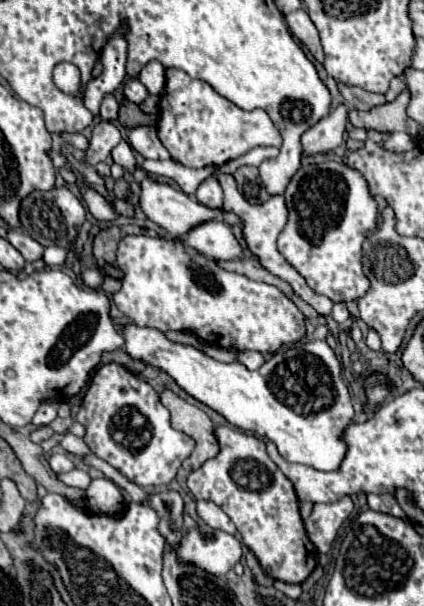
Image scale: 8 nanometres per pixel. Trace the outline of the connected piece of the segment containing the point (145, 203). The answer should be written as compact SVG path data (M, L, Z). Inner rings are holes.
M143 180L139 184L141 188L141 194L139 194L139 208L145 212L145 216L155 222L157 226L161 226L167 234L171 236L183 236L187 234L191 228L207 222L207 220L221 220L225 224L239 224L241 226L241 220L231 214L231 212L223 212L223 210L211 210L211 208L205 208L201 206L199 202L193 202L185 192L181 190L175 190L171 188L169 184L159 184L155 180Z

